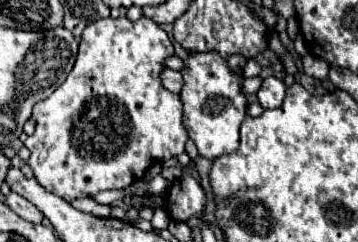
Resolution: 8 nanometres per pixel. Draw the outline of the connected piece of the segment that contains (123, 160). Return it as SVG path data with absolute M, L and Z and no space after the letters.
M127 16L101 18L91 22L79 40L79 54L67 80L45 100L33 106L35 132L27 136L25 146L31 150L27 164L35 180L67 202L81 196L93 196L101 190L125 188L141 180L147 168L155 162L179 156L185 152L187 132L181 124L183 102L179 94L169 92L161 84L165 58L173 56L173 42L167 32L153 20L141 16L131 22Z

